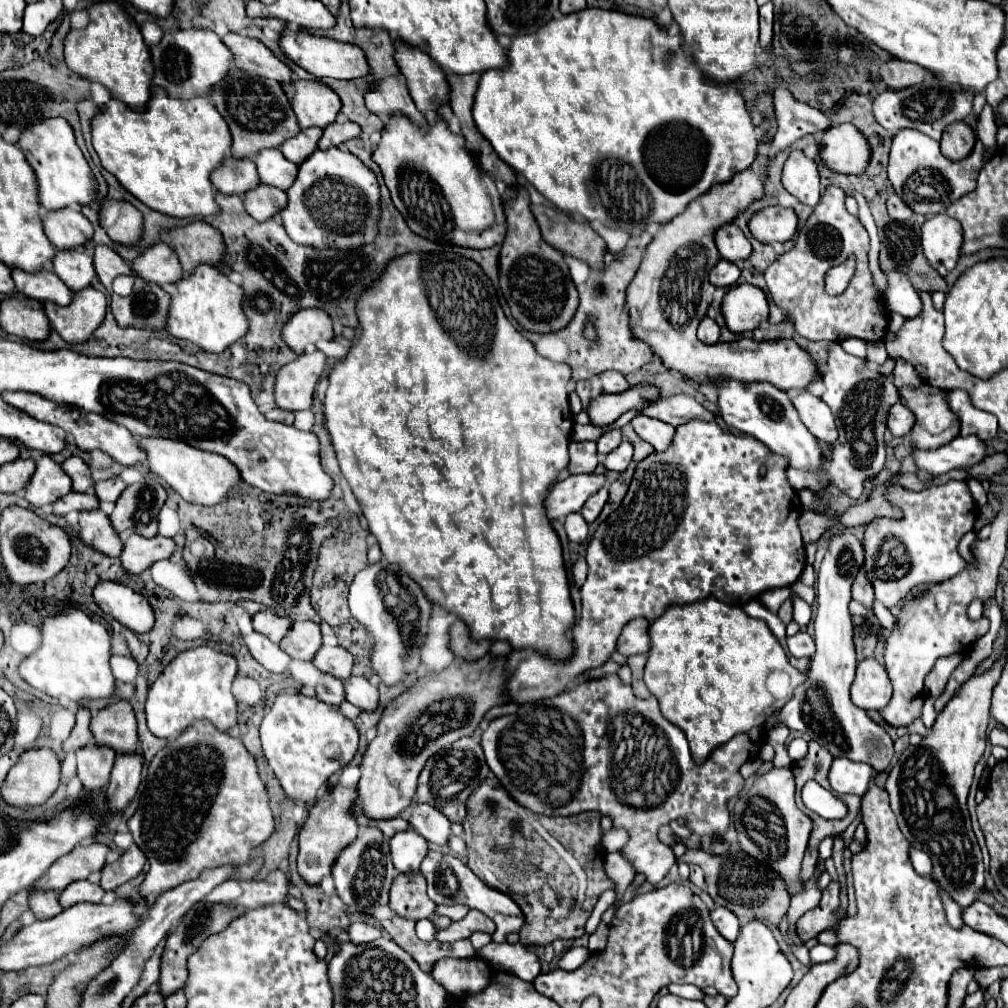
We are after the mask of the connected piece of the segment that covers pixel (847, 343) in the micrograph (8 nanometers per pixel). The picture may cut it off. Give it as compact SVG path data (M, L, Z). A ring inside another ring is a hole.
M845 339L845 341L841 341L841 347L847 353L865 359L865 341L861 341L861 339Z

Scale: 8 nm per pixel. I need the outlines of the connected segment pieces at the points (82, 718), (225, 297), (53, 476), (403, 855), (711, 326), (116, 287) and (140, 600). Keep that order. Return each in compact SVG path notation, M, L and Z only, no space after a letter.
M79 707L75 729L71 731L71 737L69 737L69 739L65 741L65 745L63 745L63 751L65 751L65 753L83 749L83 747L87 747L87 745L93 741L91 729L89 729L89 721L91 721L91 713L89 713L87 709Z
M199 265L193 275L185 275L177 283L177 293L179 295L173 297L167 329L173 337L191 341L209 353L221 353L247 335L249 319L243 309L243 287L229 281L229 277L219 269Z
M43 455L35 461L35 473L31 475L25 491L25 499L35 505L35 507L43 507L43 505L51 505L53 501L57 501L59 497L67 495L71 491L71 479L65 475L65 471L49 457Z
M413 829L395 833L391 839L391 861L399 873L419 873L419 865L427 851L425 837Z
M705 317L703 321L701 321L701 325L699 325L699 331L697 331L697 337L703 341L703 343L717 343L719 341L719 325L713 321L713 319L709 319L709 317Z
M117 277L117 281L113 281L113 291L119 295L129 295L133 287L133 277Z
M101 583L93 591L95 603L107 615L111 615L121 625L129 627L135 635L149 633L155 625L155 611L149 601L121 583Z

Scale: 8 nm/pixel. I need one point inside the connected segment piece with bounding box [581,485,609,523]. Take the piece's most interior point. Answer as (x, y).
(591, 509)

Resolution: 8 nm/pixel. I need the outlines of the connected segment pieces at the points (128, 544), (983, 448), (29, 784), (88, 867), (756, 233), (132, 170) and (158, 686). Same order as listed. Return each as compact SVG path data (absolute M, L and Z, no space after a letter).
M131 535L123 543L123 553L121 553L121 567L127 573L139 575L145 571L153 561L169 559L175 551L175 541L155 535L151 539L141 537L141 535Z
M959 435L951 443L933 451L913 449L913 459L919 469L925 469L933 475L943 475L951 469L971 469L989 455L987 451L987 443L981 441L977 435Z
M31 749L31 751L25 751L17 765L9 771L7 779L3 781L3 787L1 787L1 797L11 805L11 807L17 807L17 809L27 809L27 807L37 807L37 805L43 805L51 795L53 791L59 787L59 757L55 755L55 751L51 749Z
M101 843L91 845L77 845L71 853L59 857L45 875L33 885L39 891L63 891L71 881L87 879L91 871L99 871L105 865L109 847Z
M765 207L751 217L749 231L761 243L785 243L797 233L797 215L787 207Z
M153 87L151 101L145 111L127 109L125 103L111 99L101 115L93 119L93 147L101 159L101 165L117 177L117 181L133 193L141 203L153 211L165 213L169 217L187 219L187 217L207 217L219 215L221 207L215 201L215 187L211 173L223 165L233 145L231 131L225 119L219 115L213 103L207 97L195 97L189 101L171 99L161 87Z
M209 645L181 653L167 665L167 669L149 689L145 705L149 731L161 739L173 739L199 719L211 721L219 731L231 729L237 723L237 701L231 691L235 675L235 657L215 651Z

